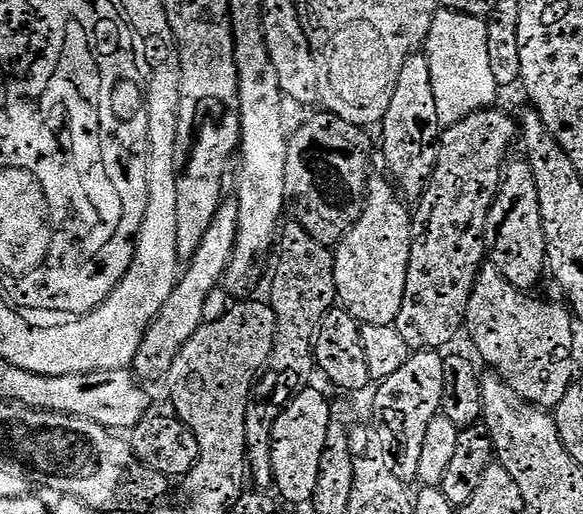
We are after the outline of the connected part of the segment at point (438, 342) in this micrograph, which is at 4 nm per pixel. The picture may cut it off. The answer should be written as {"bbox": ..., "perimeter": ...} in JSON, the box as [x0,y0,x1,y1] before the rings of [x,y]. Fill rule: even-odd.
{"bbox":[395,107,517,350],"perimeter":[[[498,107],[482,108],[479,112],[469,114],[469,118],[461,118],[461,122],[456,124],[448,124],[442,129],[441,139],[439,141],[439,157],[435,163],[435,169],[431,175],[431,181],[427,183],[427,189],[424,190],[422,196],[419,197],[413,208],[411,217],[411,253],[409,254],[409,266],[407,267],[407,277],[405,278],[405,298],[401,302],[401,310],[395,319],[395,329],[397,334],[401,334],[401,338],[405,338],[405,342],[413,350],[443,350],[443,347],[454,338],[465,324],[467,307],[469,306],[469,298],[471,291],[475,285],[476,278],[479,277],[479,270],[485,263],[487,256],[487,219],[489,218],[489,210],[493,206],[495,196],[499,193],[499,185],[503,179],[505,165],[508,163],[509,155],[507,151],[511,148],[511,143],[517,140],[517,120],[510,116],[507,112],[498,112]]]}

